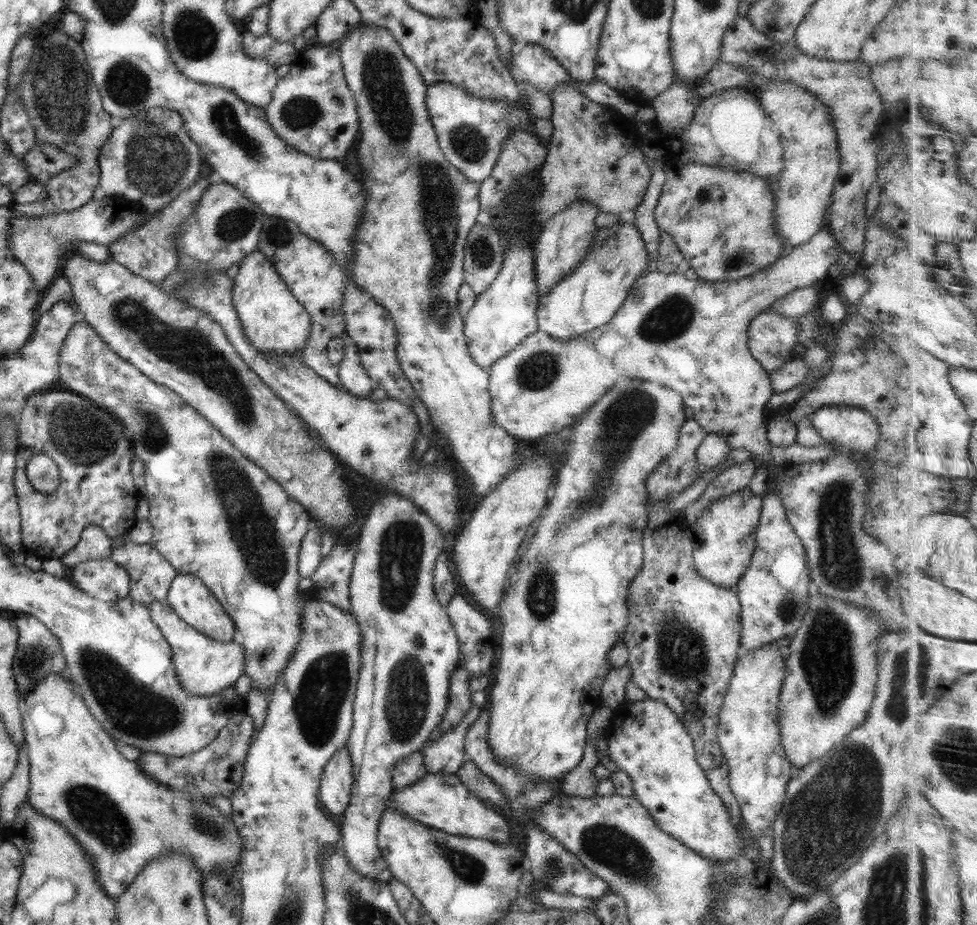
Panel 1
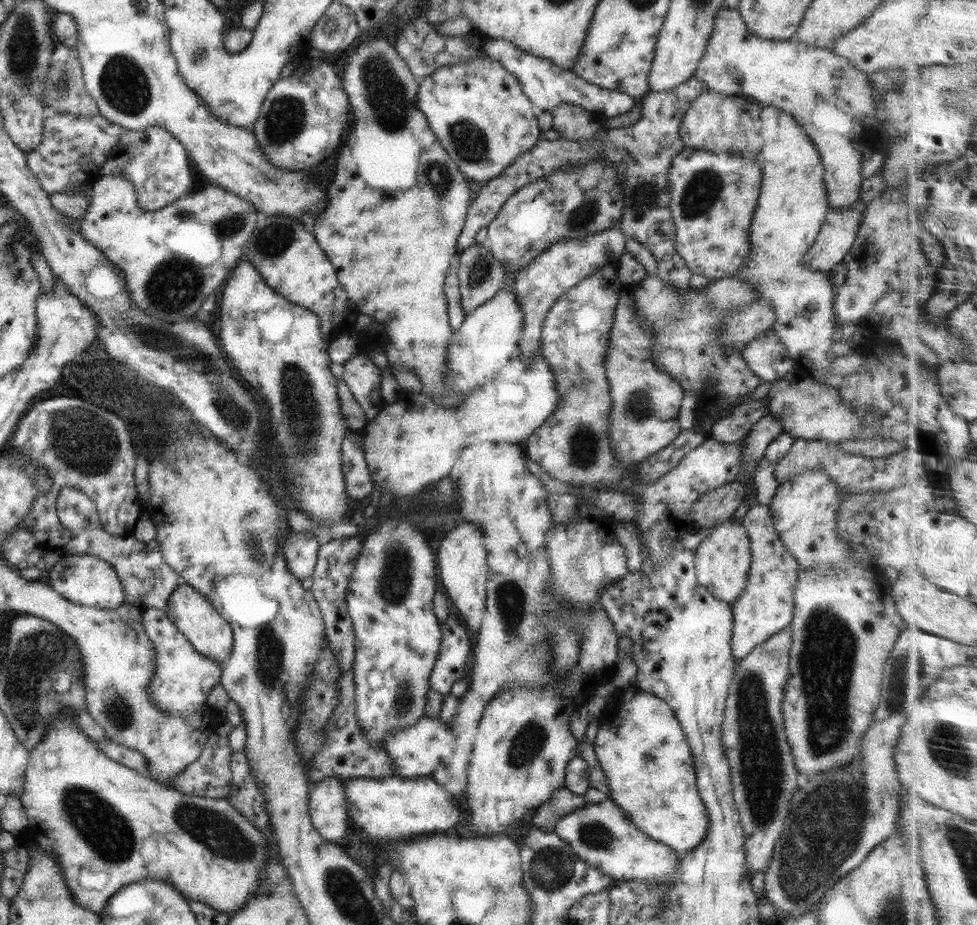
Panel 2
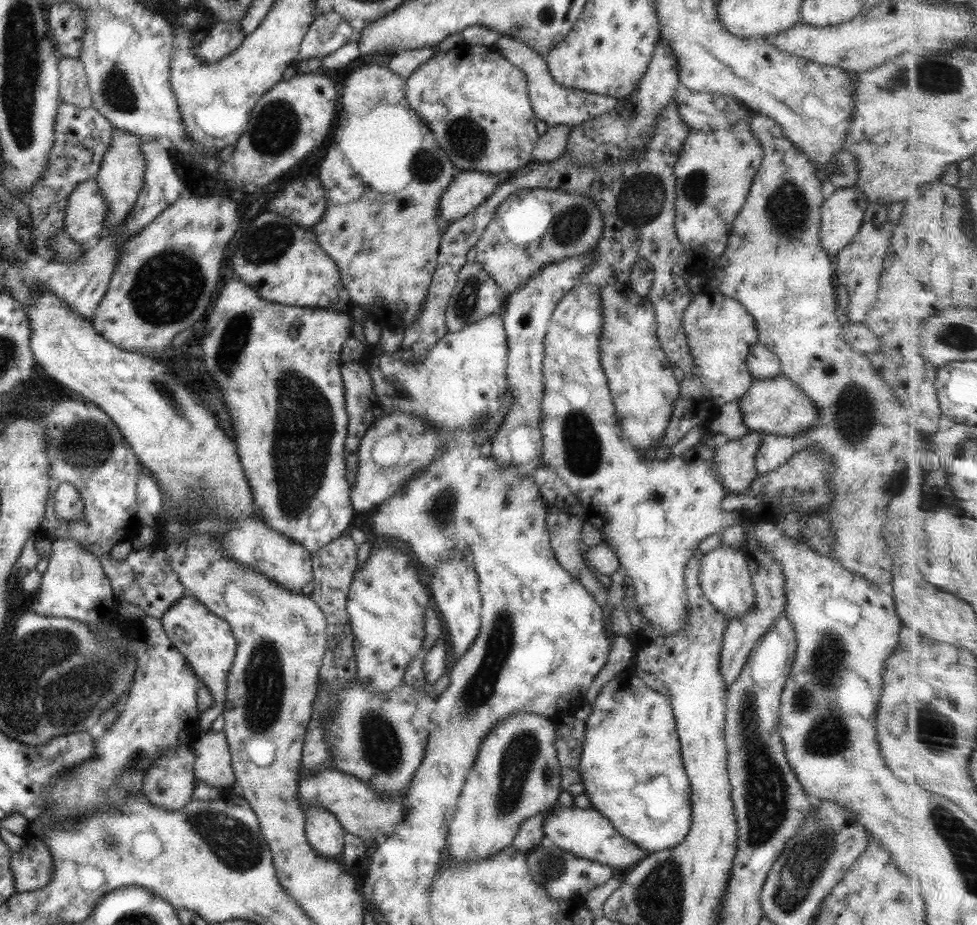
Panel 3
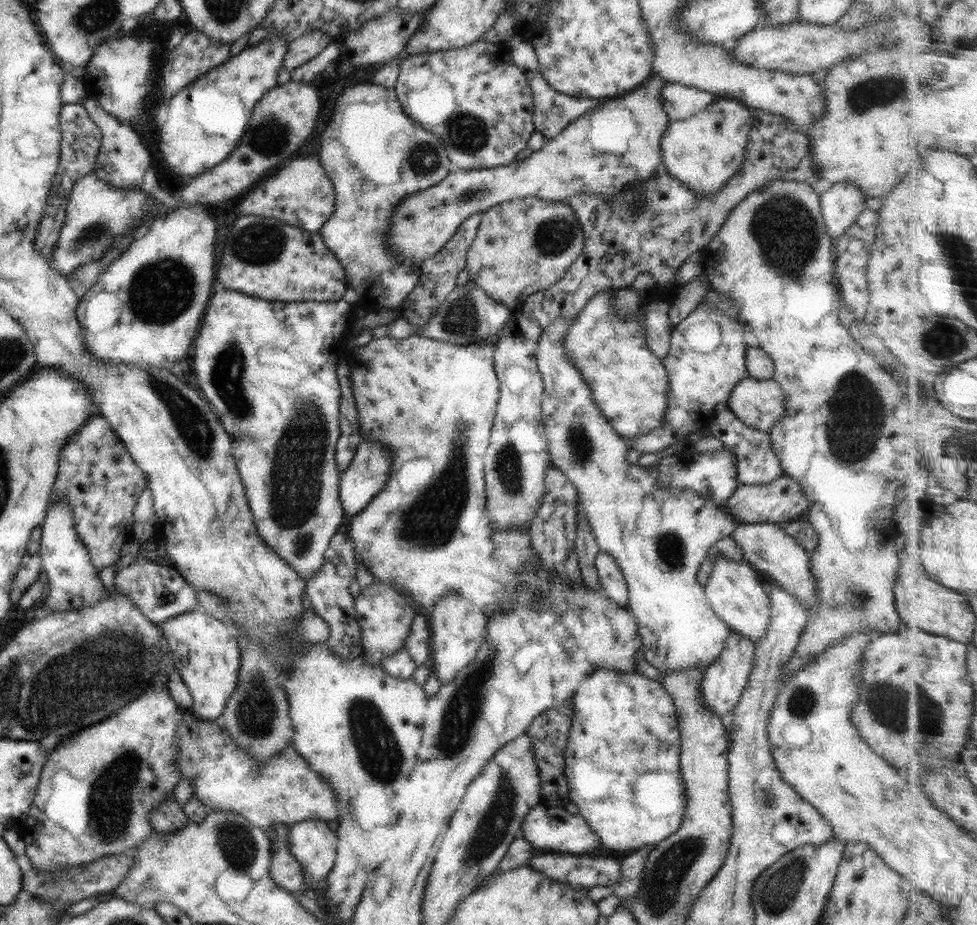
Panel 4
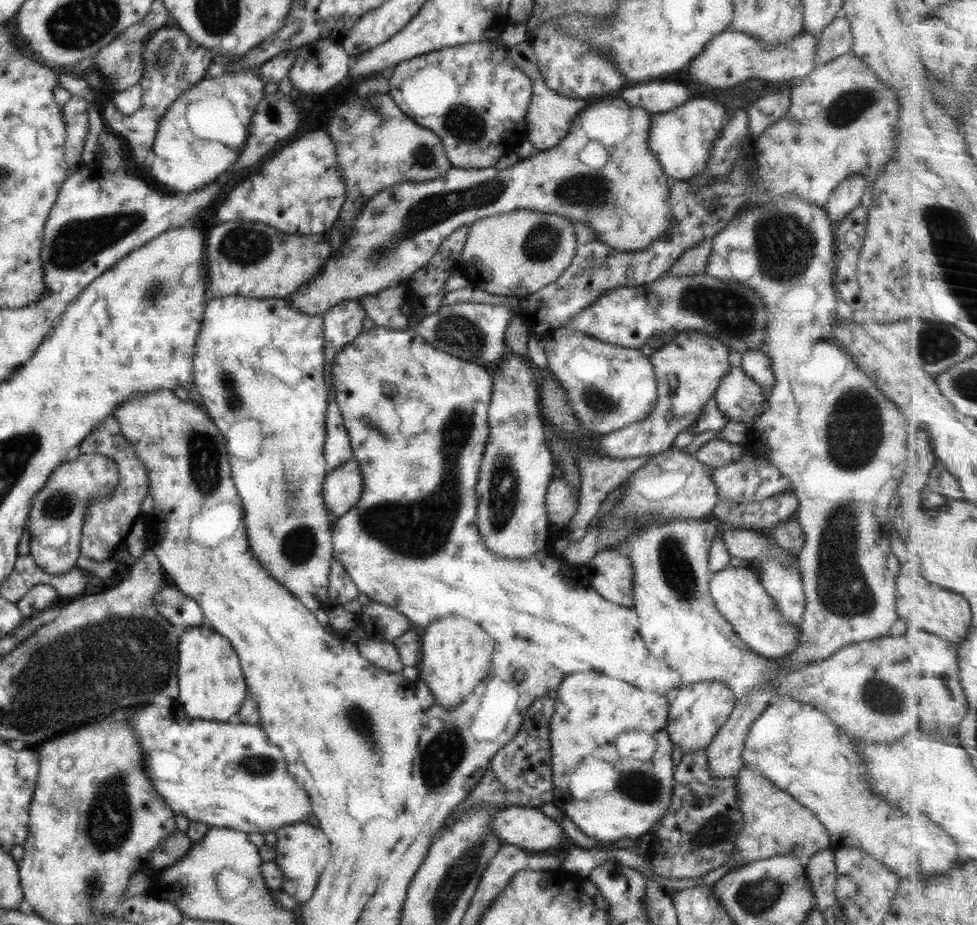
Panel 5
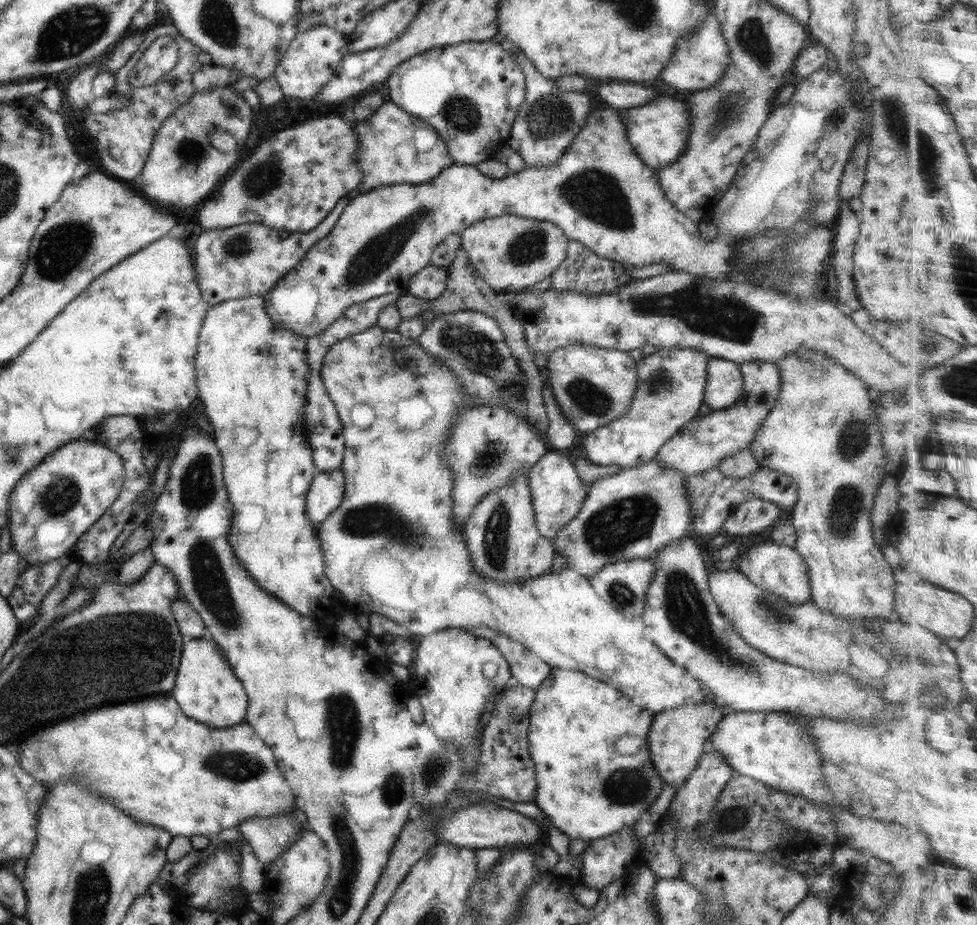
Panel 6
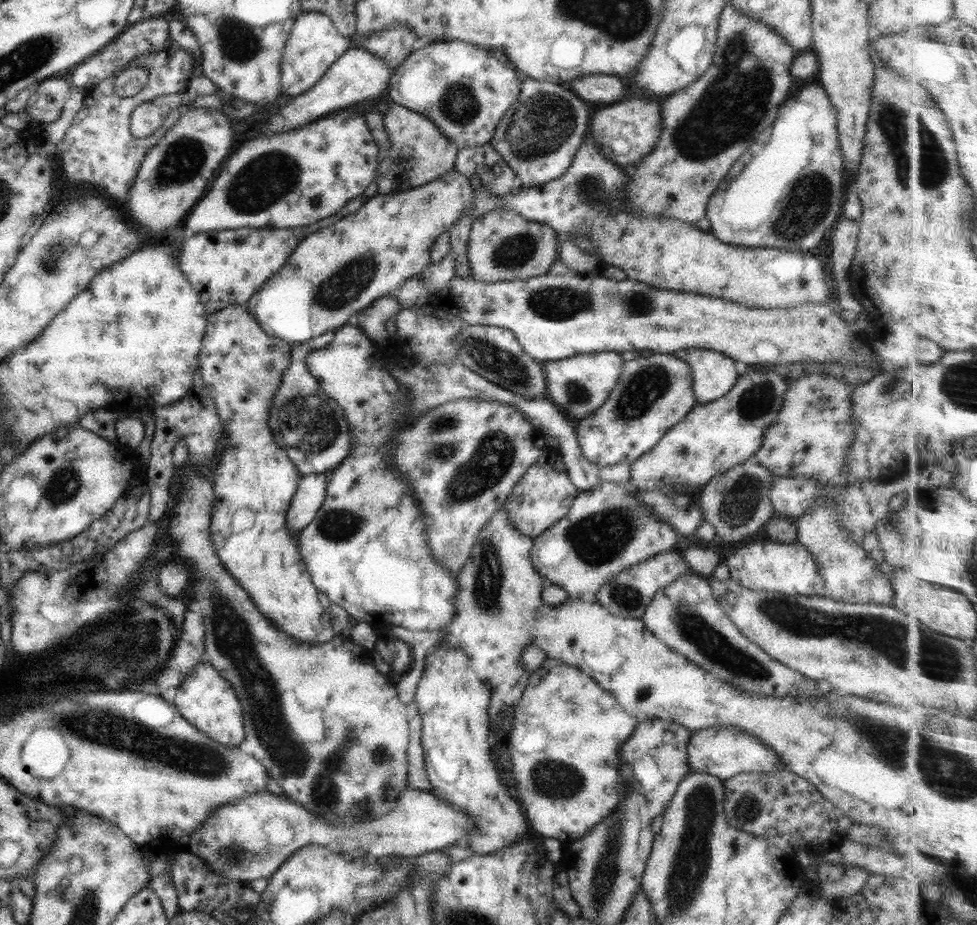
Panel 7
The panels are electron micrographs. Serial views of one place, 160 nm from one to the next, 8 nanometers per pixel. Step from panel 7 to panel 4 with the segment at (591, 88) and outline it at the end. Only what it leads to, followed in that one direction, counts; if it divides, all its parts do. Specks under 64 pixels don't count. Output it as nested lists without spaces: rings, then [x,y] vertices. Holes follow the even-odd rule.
[[[667,83],[660,93],[662,109],[670,121],[688,118],[718,102],[714,94],[676,83]]]

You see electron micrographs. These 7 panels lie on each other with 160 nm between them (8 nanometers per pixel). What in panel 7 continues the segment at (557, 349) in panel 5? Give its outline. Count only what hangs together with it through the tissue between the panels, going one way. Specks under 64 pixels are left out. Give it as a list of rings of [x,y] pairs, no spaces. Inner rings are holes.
[[[611,351],[584,353],[550,361],[544,366],[547,380],[547,399],[559,406],[570,418],[586,418],[603,405],[609,392],[616,386],[624,360]]]

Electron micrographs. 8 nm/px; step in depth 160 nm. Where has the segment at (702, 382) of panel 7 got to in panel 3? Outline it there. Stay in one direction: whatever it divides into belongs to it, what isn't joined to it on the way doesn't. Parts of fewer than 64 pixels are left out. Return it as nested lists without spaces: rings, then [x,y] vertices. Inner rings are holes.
[[[781,374],[769,379],[754,379],[738,401],[743,416],[743,427],[764,433],[794,437],[811,429],[819,417],[819,410],[811,398]]]

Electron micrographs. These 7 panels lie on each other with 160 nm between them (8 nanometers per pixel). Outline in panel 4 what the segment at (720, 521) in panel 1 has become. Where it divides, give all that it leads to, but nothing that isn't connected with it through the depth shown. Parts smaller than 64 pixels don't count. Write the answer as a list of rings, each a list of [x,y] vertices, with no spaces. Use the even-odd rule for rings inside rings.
[[[717,552],[714,558],[716,558],[716,563],[712,567],[708,583],[703,588],[708,604],[712,612],[731,630],[749,638],[757,645],[766,634],[770,623],[770,599],[762,586],[762,580],[756,574],[757,570],[743,560],[738,562],[728,560],[720,552]]]

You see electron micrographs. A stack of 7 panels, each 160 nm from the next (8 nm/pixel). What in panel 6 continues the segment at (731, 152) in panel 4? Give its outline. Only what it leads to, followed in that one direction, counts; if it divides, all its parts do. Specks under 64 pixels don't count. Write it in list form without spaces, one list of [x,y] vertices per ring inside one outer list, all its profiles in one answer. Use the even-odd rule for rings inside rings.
[[[673,97],[656,98],[644,106],[624,109],[621,113],[628,141],[638,158],[650,168],[660,170],[663,166],[676,162],[678,157],[685,154],[688,136],[690,136],[691,113],[682,100]]]

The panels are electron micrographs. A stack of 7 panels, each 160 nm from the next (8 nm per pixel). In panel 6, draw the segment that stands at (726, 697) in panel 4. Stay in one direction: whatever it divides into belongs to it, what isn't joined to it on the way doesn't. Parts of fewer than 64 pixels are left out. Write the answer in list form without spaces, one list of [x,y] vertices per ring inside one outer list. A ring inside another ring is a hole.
[[[707,696],[703,702],[683,704],[655,715],[646,735],[646,747],[664,784],[671,783],[676,788],[685,782],[702,754],[706,752],[715,726],[727,713],[728,710],[722,704],[715,704],[712,697]]]

